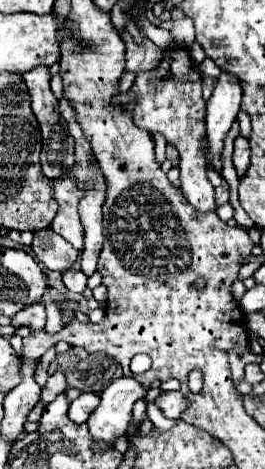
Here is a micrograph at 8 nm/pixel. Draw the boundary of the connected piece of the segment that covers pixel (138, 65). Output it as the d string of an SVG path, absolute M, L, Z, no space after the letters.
M121 32L121 38L127 46L127 72L143 72L143 70L153 70L155 66L159 66L159 62L163 60L163 50L159 46L155 46L151 40L145 38L145 42L141 46L137 46L129 34Z

